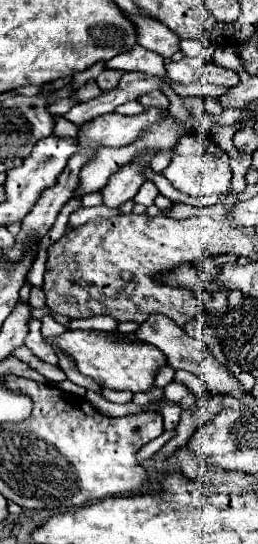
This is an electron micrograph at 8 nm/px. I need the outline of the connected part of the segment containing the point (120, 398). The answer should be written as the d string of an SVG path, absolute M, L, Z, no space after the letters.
M103 388L99 394L101 394L105 400L115 402L115 404L127 404L127 402L131 402L131 398L133 398L131 392L111 392L111 390L107 390L107 388Z

